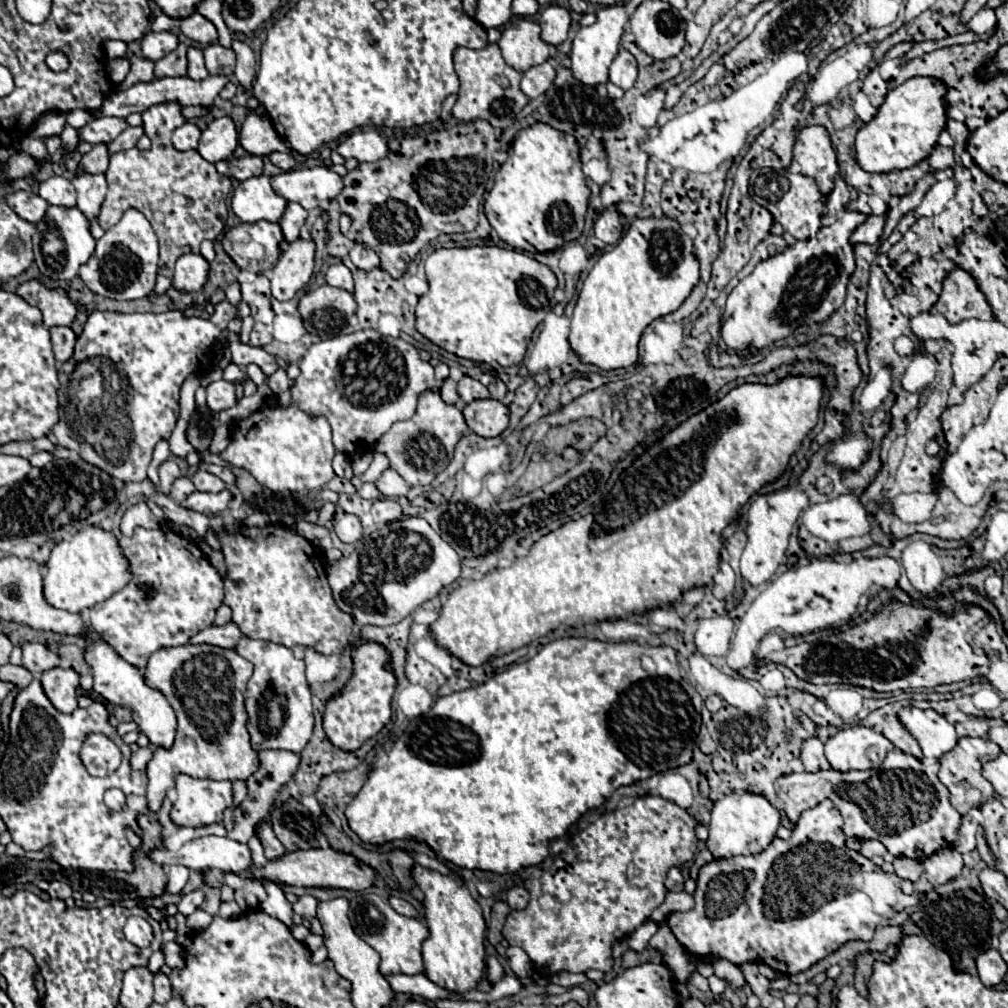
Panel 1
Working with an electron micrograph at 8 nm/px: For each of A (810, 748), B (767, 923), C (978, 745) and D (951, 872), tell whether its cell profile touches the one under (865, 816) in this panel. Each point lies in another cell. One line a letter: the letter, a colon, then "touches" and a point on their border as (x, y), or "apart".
A: touches (817, 771)
B: touches (833, 804)
C: touches (945, 786)
D: touches (937, 851)

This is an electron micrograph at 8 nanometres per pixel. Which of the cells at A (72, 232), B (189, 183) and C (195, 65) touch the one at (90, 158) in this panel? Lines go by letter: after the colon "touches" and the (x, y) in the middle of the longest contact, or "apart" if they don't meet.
A: apart
B: touches (108, 164)
C: apart

